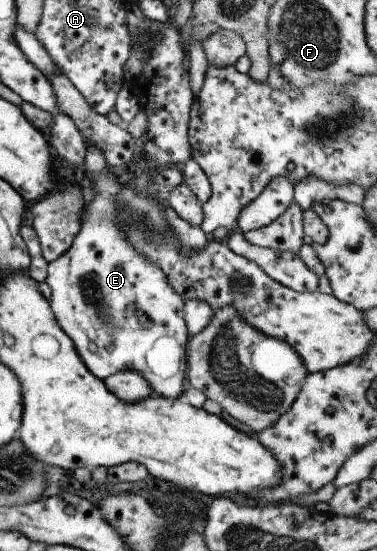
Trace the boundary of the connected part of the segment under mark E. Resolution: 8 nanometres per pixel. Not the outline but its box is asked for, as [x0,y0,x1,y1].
[46,142,188,400]

